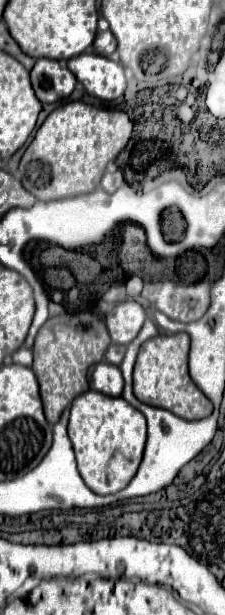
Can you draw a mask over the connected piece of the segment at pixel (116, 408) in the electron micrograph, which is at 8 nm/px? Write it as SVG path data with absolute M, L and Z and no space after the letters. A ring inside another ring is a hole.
M95 390L77 396L71 404L69 438L77 456L79 474L85 484L101 496L123 490L135 476L147 440L145 416L121 398L109 398Z

